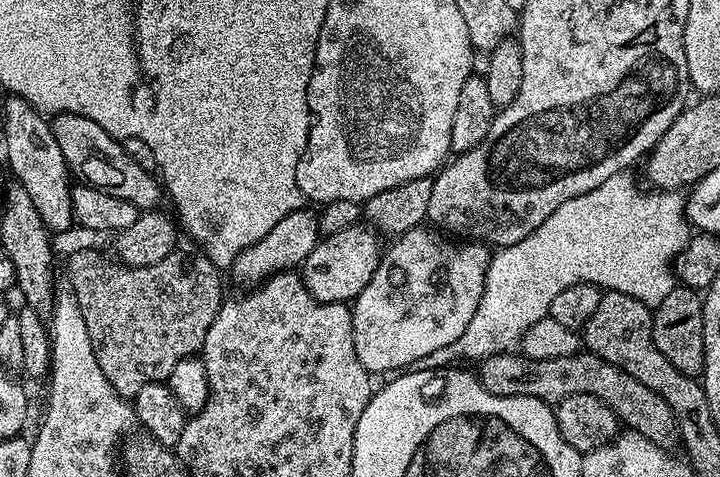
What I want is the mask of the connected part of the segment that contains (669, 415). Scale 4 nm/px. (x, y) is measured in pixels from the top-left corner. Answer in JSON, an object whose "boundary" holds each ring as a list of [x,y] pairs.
{"boundary":[[[581,350],[566,358],[550,358],[549,360],[532,360],[529,356],[517,354],[515,351],[503,352],[497,356],[487,356],[484,360],[479,361],[478,375],[480,387],[495,396],[529,396],[545,402],[559,402],[570,394],[590,394],[602,402],[606,402],[606,406],[610,406],[610,410],[616,415],[617,420],[622,422],[625,429],[642,434],[642,438],[654,442],[654,446],[672,450],[672,447],[677,447],[680,444],[680,431],[676,425],[674,412],[670,410],[666,398],[662,398],[662,394],[650,390],[650,386],[642,386],[642,382],[638,382],[638,378],[634,378],[630,374],[626,374],[626,370],[598,358],[593,352]]]}

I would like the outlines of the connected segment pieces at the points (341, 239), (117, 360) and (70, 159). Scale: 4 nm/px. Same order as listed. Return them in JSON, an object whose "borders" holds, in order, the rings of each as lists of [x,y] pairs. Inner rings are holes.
{"borders":[[[[357,226],[338,230],[338,234],[324,236],[310,250],[310,254],[300,265],[298,271],[306,290],[323,304],[348,304],[366,290],[374,270],[378,270],[382,255],[381,237],[371,227]]],[[[84,248],[69,258],[70,290],[76,295],[82,318],[86,320],[86,330],[90,330],[94,358],[98,358],[98,366],[102,366],[102,374],[106,374],[106,382],[114,386],[119,396],[135,398],[142,386],[167,381],[170,370],[174,370],[178,362],[197,355],[203,349],[210,322],[214,322],[225,295],[220,276],[221,269],[215,268],[207,256],[191,256],[183,250],[171,252],[162,258],[162,262],[137,268],[112,258],[107,260],[92,248]]],[[[61,112],[51,117],[50,123],[54,138],[58,138],[58,147],[62,149],[62,158],[66,158],[68,171],[73,177],[106,194],[114,194],[114,198],[122,198],[141,210],[152,210],[159,205],[156,203],[160,196],[162,200],[161,181],[149,169],[138,166],[138,162],[126,154],[123,143],[106,134],[98,122],[82,118],[82,114]]]]}

